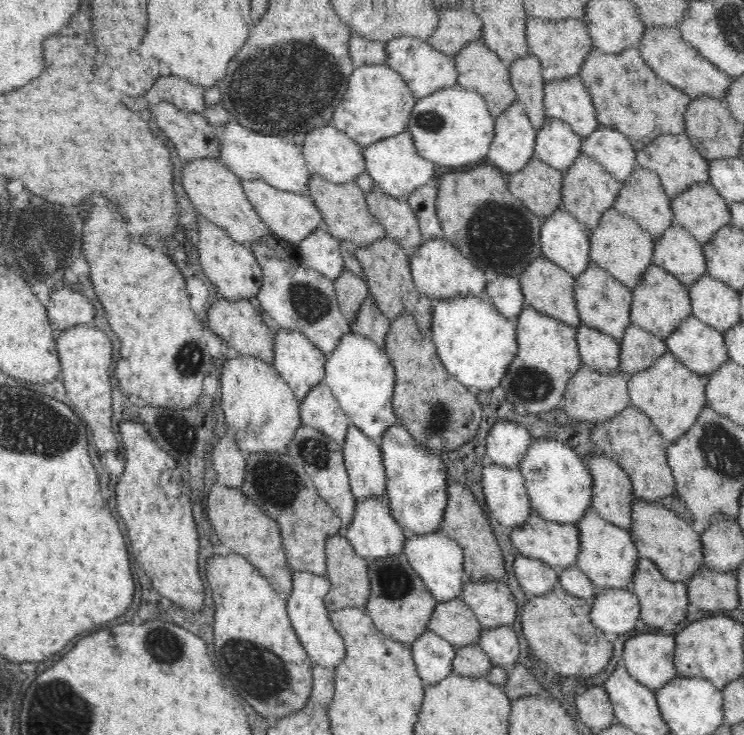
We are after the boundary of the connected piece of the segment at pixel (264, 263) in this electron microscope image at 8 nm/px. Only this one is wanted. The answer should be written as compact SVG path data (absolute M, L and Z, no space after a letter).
M274 233L252 241L249 248L261 268L261 284L256 294L261 308L280 328L302 332L328 358L341 336L351 331L337 303L333 280L304 264L297 246Z

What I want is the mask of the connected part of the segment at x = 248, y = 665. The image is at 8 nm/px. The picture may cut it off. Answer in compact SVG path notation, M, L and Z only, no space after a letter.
M234 552L226 556L214 555L208 558L205 567L215 604L214 652L218 670L262 716L273 715L280 718L304 708L309 693L312 692L314 663L302 648L300 639L289 622L288 611L285 610L285 596L274 589L246 557Z

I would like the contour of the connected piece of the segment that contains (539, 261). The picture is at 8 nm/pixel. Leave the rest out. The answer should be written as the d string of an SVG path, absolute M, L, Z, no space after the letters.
M543 255L534 257L518 274L526 306L570 326L582 323L576 310L576 303L573 302L573 278L567 270L560 268Z

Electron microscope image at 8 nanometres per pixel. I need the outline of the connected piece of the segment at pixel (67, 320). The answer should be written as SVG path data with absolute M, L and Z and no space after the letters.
M63 286L50 291L49 297L45 310L55 333L76 324L93 324L96 311L91 303L91 295L86 290Z

